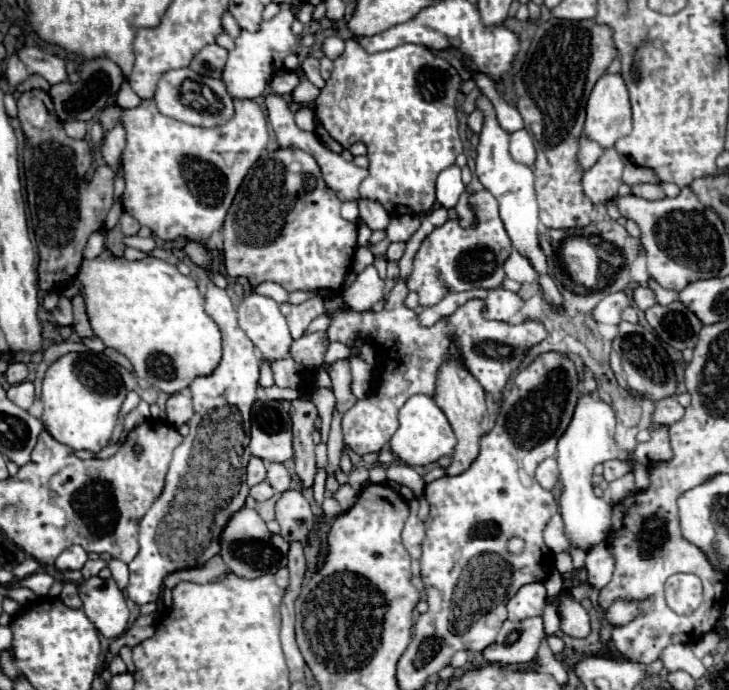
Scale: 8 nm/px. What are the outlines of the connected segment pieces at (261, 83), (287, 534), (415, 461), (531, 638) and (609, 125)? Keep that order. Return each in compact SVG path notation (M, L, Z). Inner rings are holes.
M284 3L280 13L274 19L260 23L260 31L254 31L254 33L244 31L244 29L240 31L240 35L234 39L236 47L228 51L228 61L222 71L222 83L228 87L228 93L232 97L256 99L264 93L266 85L272 79L274 69L282 67L284 57L292 53L298 43L298 39L292 35L292 29L290 29L294 19L296 19L294 7L290 3Z
M286 491L276 503L276 521L280 523L280 535L288 541L306 541L314 523L310 501L300 491Z
M426 395L410 397L406 401L406 405L400 409L398 421L400 421L400 427L390 439L390 449L406 465L410 465L410 467L422 465L424 467L424 465L436 463L444 455L452 455L452 451L456 447L454 431L448 423L446 415L440 411L440 407L434 403L432 397L426 397Z
M542 615L524 619L520 623L506 621L498 633L496 643L488 645L482 655L486 661L498 661L504 665L510 663L530 663L540 647L540 641L546 639L552 653L564 651L564 641L556 635L546 635Z
M604 73L586 103L586 123L584 123L584 137L596 141L600 147L610 149L614 147L616 139L628 135L632 131L632 111L630 111L630 101L628 101L628 89L622 81L620 75L608 75Z

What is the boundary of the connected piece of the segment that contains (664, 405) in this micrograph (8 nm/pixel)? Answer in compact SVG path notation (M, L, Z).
M672 395L668 399L656 401L652 423L654 425L668 425L670 427L678 419L682 419L682 415L684 415L684 407L680 407L680 403L676 401L676 395Z

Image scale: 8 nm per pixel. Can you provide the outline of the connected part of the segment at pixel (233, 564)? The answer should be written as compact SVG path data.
M244 507L228 521L226 529L222 531L220 557L238 577L254 579L264 573L276 573L280 567L288 565L288 543L280 535L270 533L266 523L254 509Z

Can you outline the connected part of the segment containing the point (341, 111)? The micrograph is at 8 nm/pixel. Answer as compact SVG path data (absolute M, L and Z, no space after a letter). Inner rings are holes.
M348 39L346 41L346 51L334 61L334 71L330 75L330 79L326 81L324 89L320 91L320 101L316 101L316 115L320 119L320 123L324 125L324 129L338 141L342 143L346 149L352 145L352 143L364 143L366 149L368 149L368 161L370 161L370 175L362 181L360 185L360 197L366 197L366 199L376 199L380 201L390 215L426 215L428 211L434 209L434 203L436 203L436 179L440 175L440 171L448 169L450 165L454 165L456 157L462 153L464 145L460 141L460 135L458 135L458 117L456 117L456 93L460 89L460 75L456 73L456 69L440 59L438 55L434 55L430 49L422 47L422 45L400 45L396 49L390 49L390 51L382 51L382 53L374 53L374 55L368 55L358 43L356 39Z

